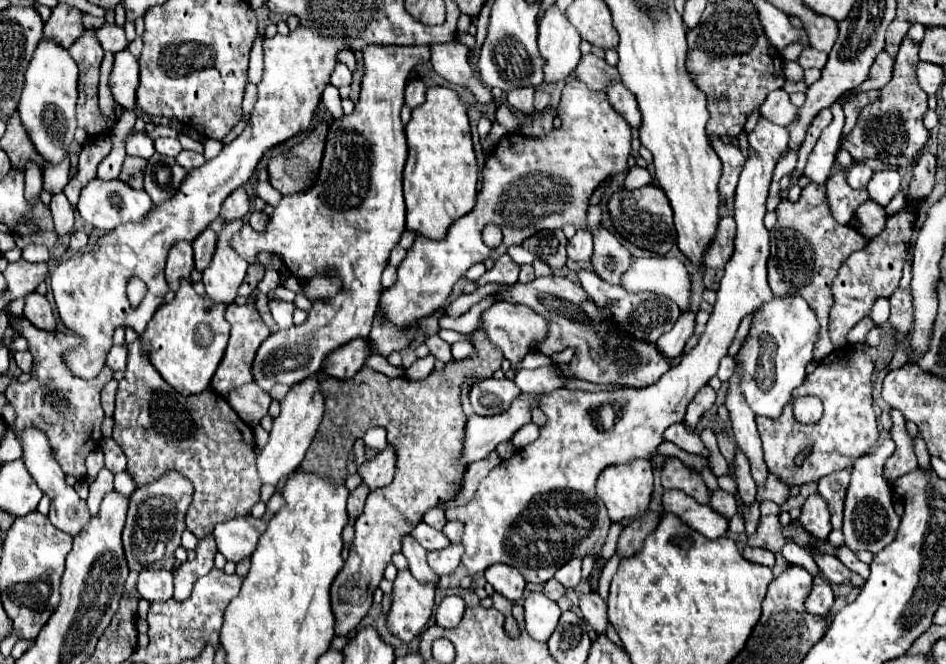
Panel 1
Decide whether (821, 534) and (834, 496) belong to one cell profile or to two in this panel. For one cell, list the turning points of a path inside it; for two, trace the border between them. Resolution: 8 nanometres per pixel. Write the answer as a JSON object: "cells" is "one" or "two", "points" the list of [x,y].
{"cells":"two","points":[[818,493],[820,494],[820,496],[822,496],[822,498],[824,498],[826,504],[828,505],[831,514],[831,525],[833,529]]}

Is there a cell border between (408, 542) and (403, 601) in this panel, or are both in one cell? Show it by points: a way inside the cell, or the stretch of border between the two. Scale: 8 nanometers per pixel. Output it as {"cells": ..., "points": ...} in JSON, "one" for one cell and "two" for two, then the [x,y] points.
{"cells":"two","points":[[408,569],[410,569],[410,572],[412,572],[412,574],[418,580],[420,580],[420,582],[430,581],[436,584]]}

